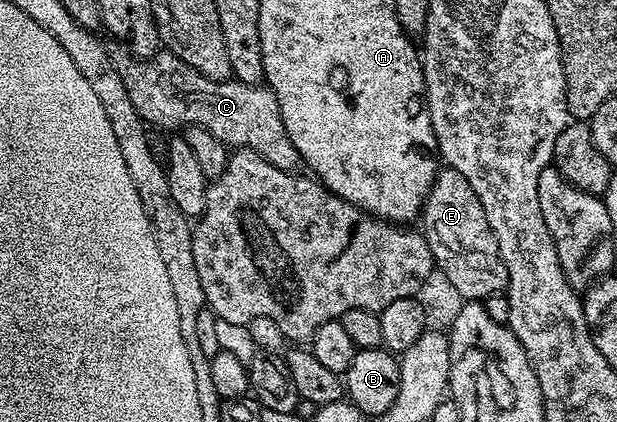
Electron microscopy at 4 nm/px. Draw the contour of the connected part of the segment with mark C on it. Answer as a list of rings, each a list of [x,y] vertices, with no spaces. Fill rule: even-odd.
[[[116,39],[106,40],[105,50],[111,63],[115,63],[115,71],[119,71],[119,79],[123,79],[123,87],[127,87],[127,95],[131,95],[131,103],[135,103],[135,111],[150,126],[170,131],[198,125],[211,131],[225,146],[255,151],[280,169],[293,171],[302,164],[268,85],[248,85],[236,79],[212,81],[173,53],[158,51],[154,57],[136,57]]]

